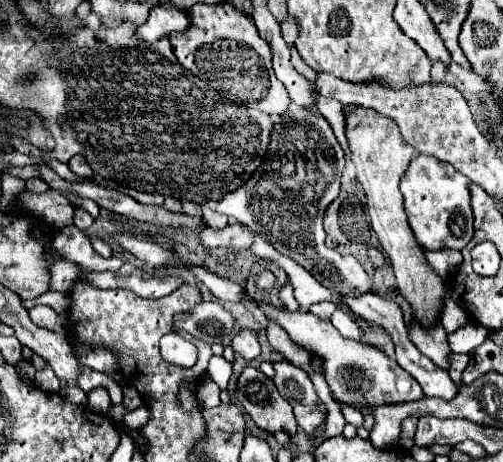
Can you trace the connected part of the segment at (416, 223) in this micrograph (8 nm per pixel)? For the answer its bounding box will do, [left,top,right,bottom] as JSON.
[401,154,473,250]

